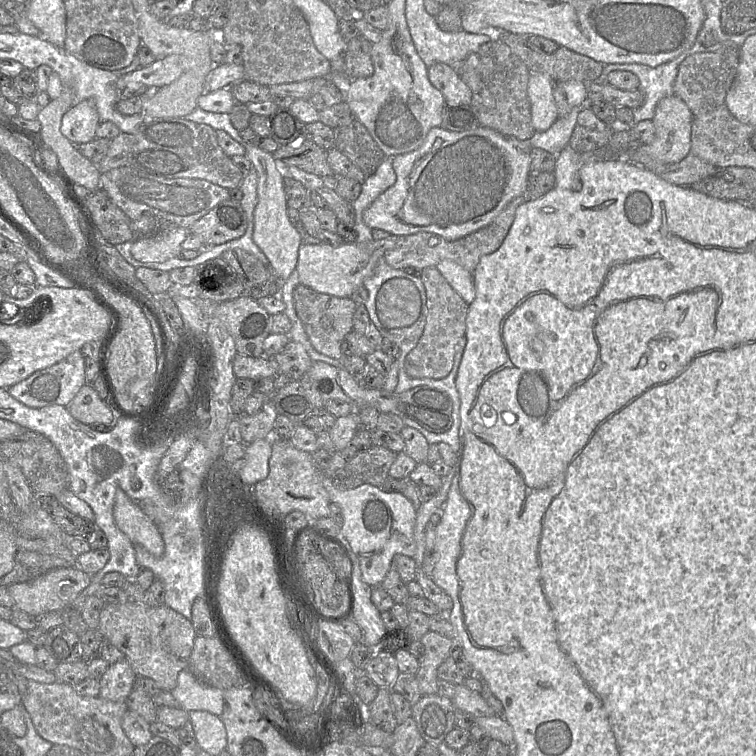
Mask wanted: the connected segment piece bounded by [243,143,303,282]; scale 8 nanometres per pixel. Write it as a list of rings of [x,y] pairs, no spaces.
[[[251,143],[243,144],[245,156],[251,161],[258,177],[258,203],[254,210],[253,241],[266,256],[273,275],[285,282],[296,268],[299,248],[303,244],[301,235],[288,217],[288,198],[283,187],[285,176],[282,167],[271,153]]]

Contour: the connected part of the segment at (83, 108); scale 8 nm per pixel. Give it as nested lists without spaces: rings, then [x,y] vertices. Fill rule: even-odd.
[[[84,100],[73,105],[64,115],[61,122],[61,133],[73,144],[87,143],[96,138],[96,128],[100,123],[97,109],[92,101]]]

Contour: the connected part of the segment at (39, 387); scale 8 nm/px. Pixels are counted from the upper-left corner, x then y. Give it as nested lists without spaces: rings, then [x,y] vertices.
[[[78,350],[58,363],[34,372],[7,390],[13,398],[32,408],[51,405],[67,406],[84,384],[86,384],[84,356]]]

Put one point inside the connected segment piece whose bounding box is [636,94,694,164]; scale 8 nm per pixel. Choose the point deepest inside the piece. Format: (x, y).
(672, 120)

